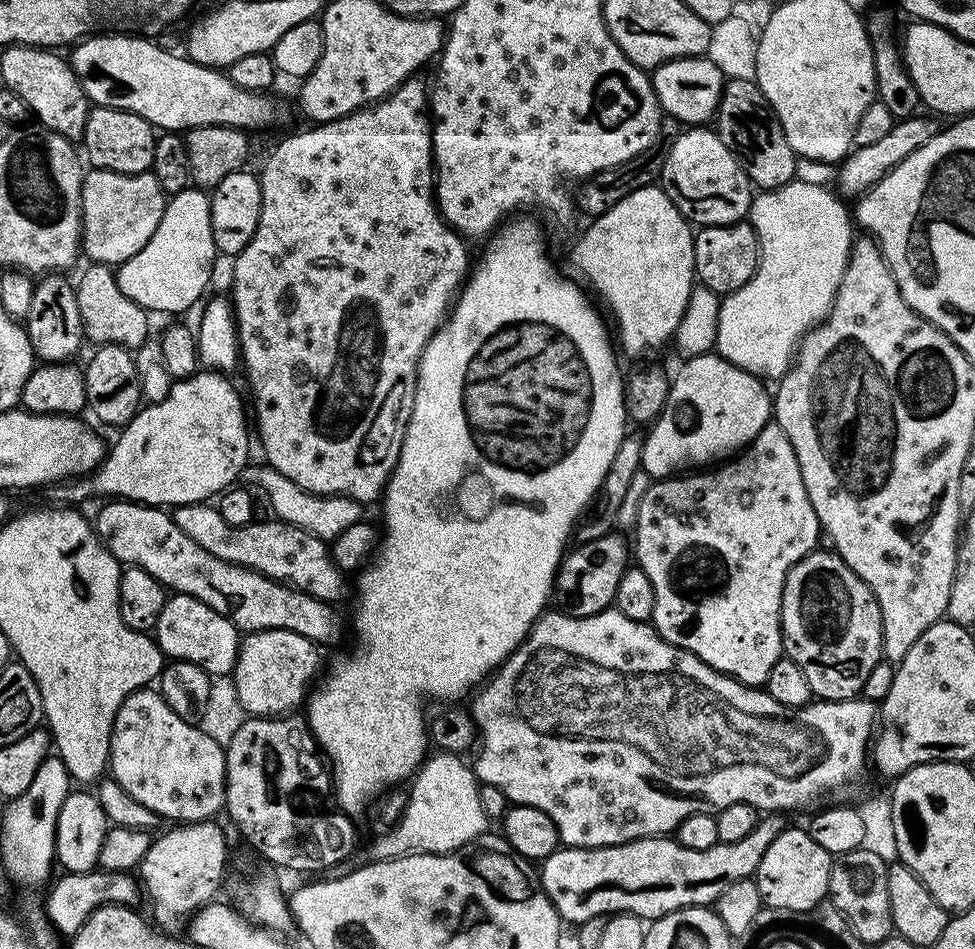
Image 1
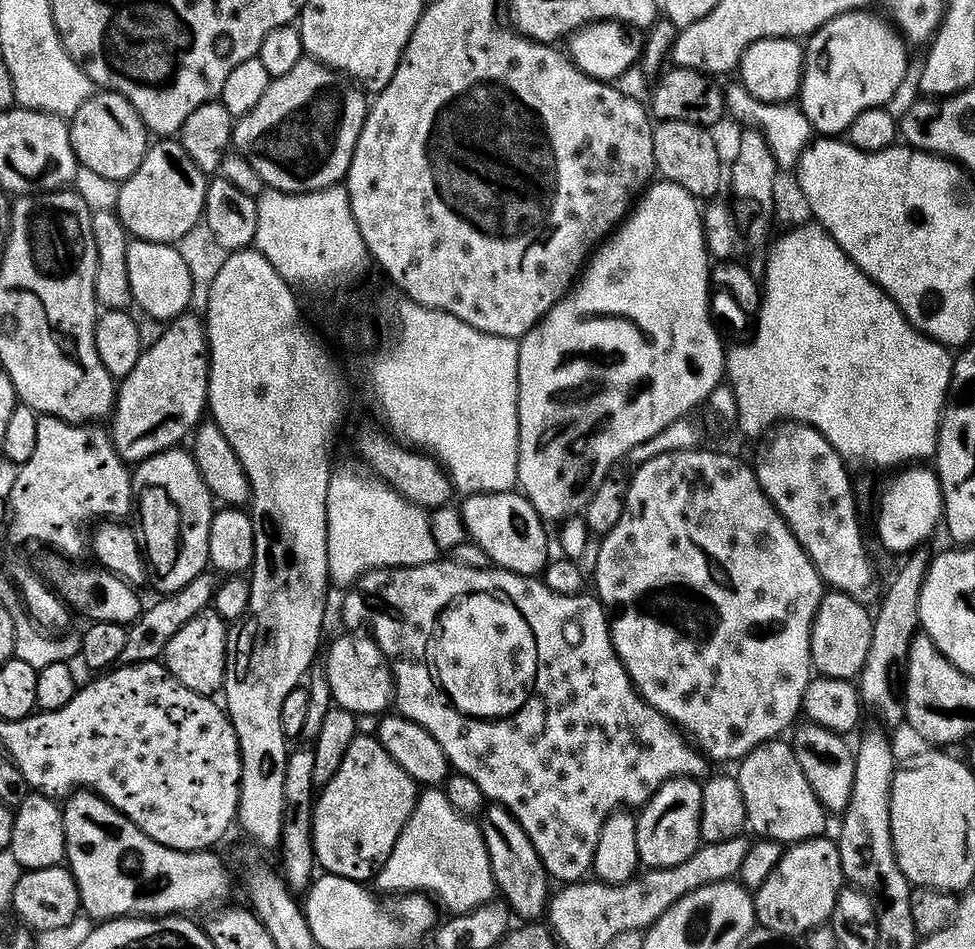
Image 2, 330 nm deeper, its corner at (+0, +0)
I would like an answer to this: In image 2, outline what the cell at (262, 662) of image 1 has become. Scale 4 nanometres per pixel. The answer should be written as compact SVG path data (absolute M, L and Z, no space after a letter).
M367 634L340 636L328 648L322 667L332 691L335 707L345 708L356 716L376 716L389 711L394 700L392 665Z

